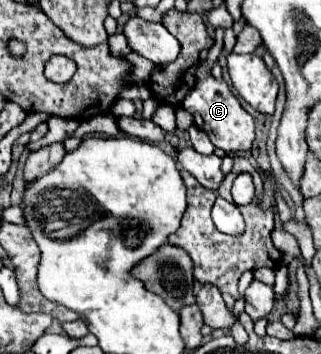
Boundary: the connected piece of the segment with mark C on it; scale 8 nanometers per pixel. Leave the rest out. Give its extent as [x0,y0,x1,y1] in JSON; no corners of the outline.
[183,76,255,152]

